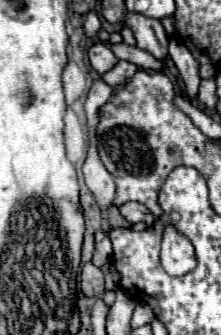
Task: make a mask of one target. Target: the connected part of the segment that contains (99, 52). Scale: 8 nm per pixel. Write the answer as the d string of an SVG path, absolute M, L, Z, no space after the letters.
M97 41L97 43L89 49L89 63L91 63L91 67L93 67L99 75L105 73L105 71L109 71L111 67L115 67L117 61L119 61L119 59L113 55L113 51L109 49L107 43Z

